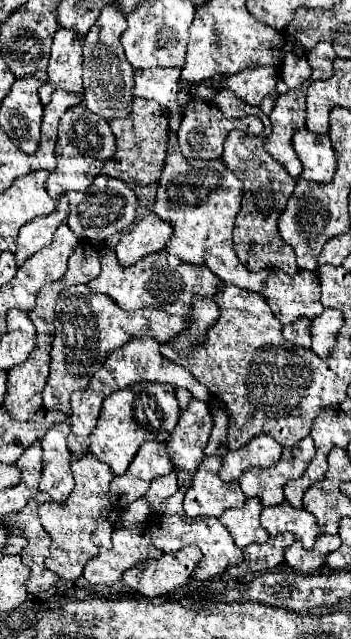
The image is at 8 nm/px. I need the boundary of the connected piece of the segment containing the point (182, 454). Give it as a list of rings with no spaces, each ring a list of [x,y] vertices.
[[[191,399],[189,409],[181,413],[177,427],[167,439],[167,449],[175,469],[195,473],[203,461],[203,449],[207,445],[213,427],[213,417],[203,401]]]

